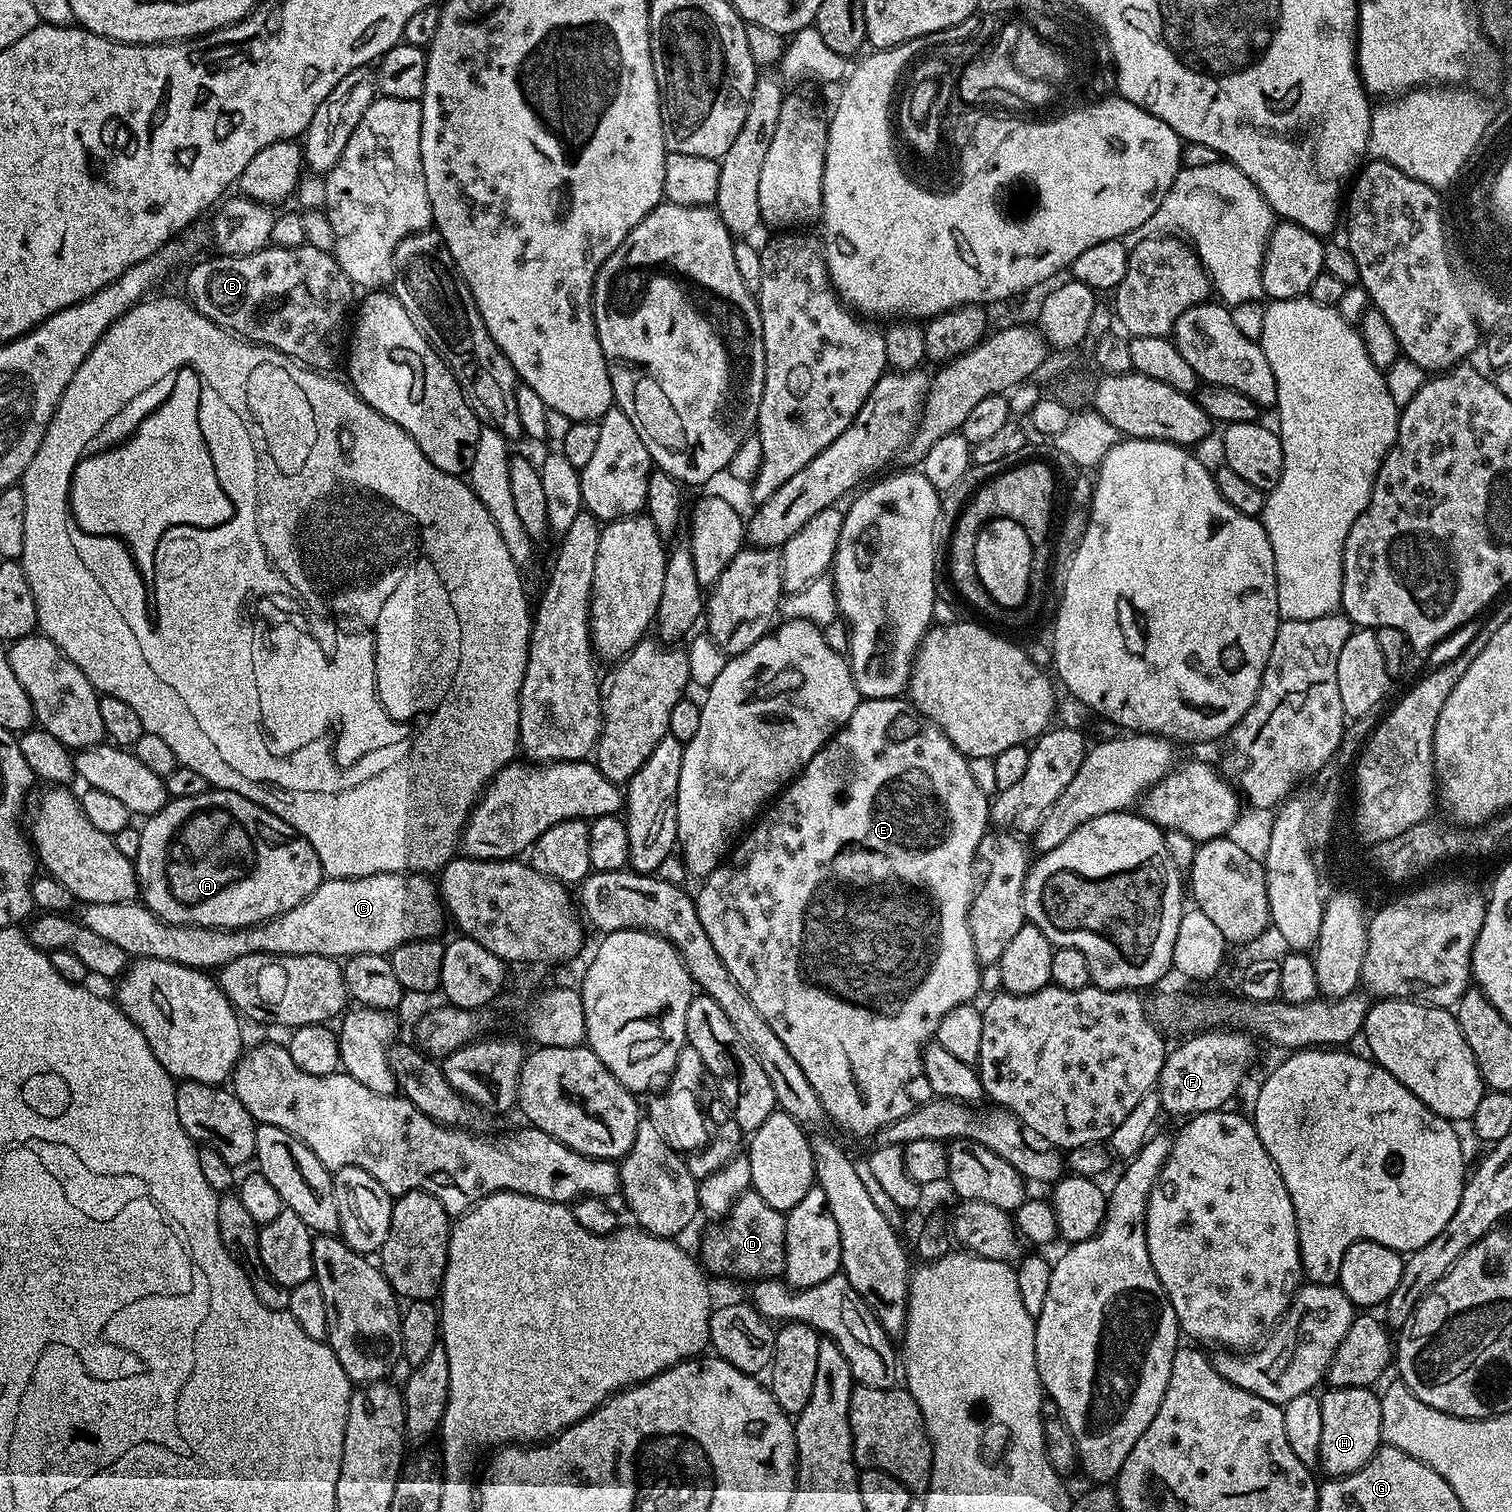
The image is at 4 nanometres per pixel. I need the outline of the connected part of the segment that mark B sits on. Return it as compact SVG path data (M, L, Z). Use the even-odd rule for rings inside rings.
M305 242L293 248L269 246L254 254L216 254L213 257L213 260L201 259L196 262L201 264L193 263L193 268L188 272L188 281L184 284L185 290L188 291L188 303L198 309L207 320L212 320L225 332L291 356L305 368L321 374L331 373L331 368L339 360L341 363L342 353L346 348L346 329L349 327L350 313L354 308L354 285L350 278L346 278L342 266L338 266L331 252L323 252L313 244Z

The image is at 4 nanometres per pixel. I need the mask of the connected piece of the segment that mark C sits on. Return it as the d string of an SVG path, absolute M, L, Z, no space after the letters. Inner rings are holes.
M387 872L345 880L325 879L294 910L252 928L203 928L197 924L167 924L143 902L84 904L78 913L86 930L116 943L130 958L165 960L187 968L219 970L246 954L269 952L279 956L391 954L398 946L439 937L446 924L437 885L427 875Z

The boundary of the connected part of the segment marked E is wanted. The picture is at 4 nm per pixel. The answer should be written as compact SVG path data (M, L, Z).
M861 699L844 727L763 809L762 815L731 849L727 859L709 876L703 877L701 884L704 885L694 896L698 919L702 921L710 942L714 942L718 958L722 958L726 970L730 970L730 978L738 982L742 994L754 1002L758 1014L766 1018L774 1034L778 1034L786 1050L790 1050L794 1062L802 1066L802 1074L806 1074L810 1086L814 1086L814 1094L818 1094L827 1119L856 1136L875 1137L890 1122L906 1118L906 1114L933 1099L930 1082L926 1082L926 1070L922 1068L924 1046L935 1037L942 1018L950 1014L954 1006L977 999L982 965L976 959L968 915L978 887L976 868L980 843L990 828L990 796L978 790L978 782L974 782L974 774L970 774L968 761L969 757L957 750L944 731L930 718L921 716L916 705L907 699Z

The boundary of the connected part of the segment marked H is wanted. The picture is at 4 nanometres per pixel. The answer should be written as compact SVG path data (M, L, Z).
M1332 1388L1318 1400L1318 1464L1332 1478L1349 1476L1359 1468L1365 1468L1370 1458L1382 1447L1382 1406L1380 1397L1372 1388Z

